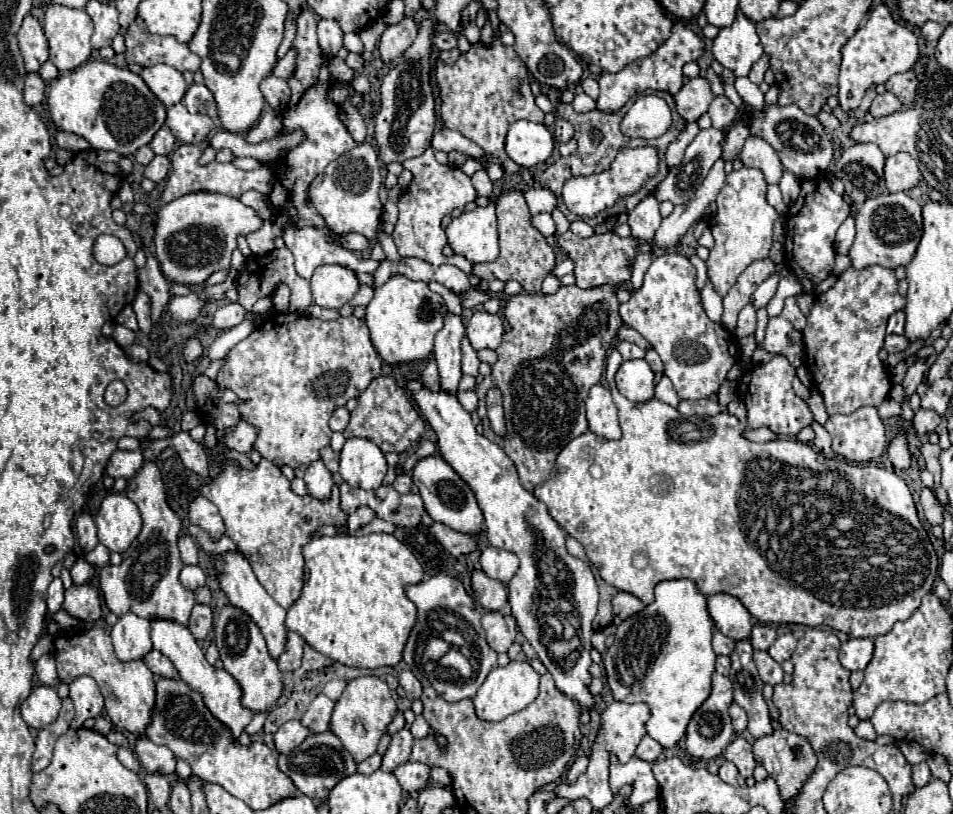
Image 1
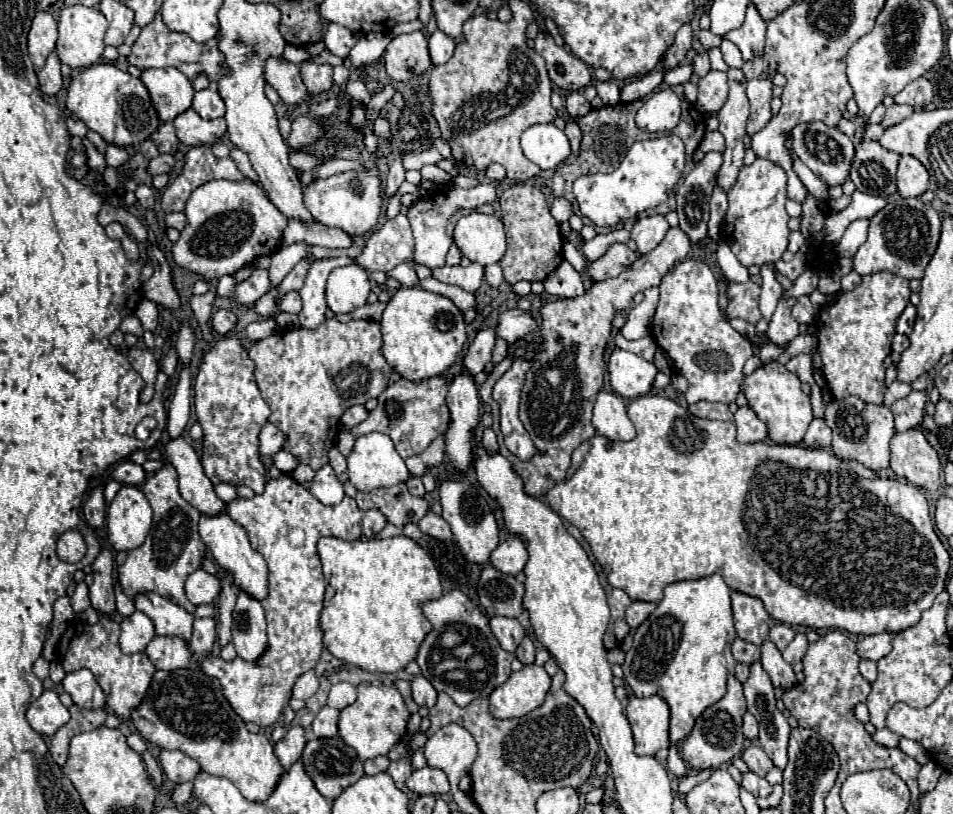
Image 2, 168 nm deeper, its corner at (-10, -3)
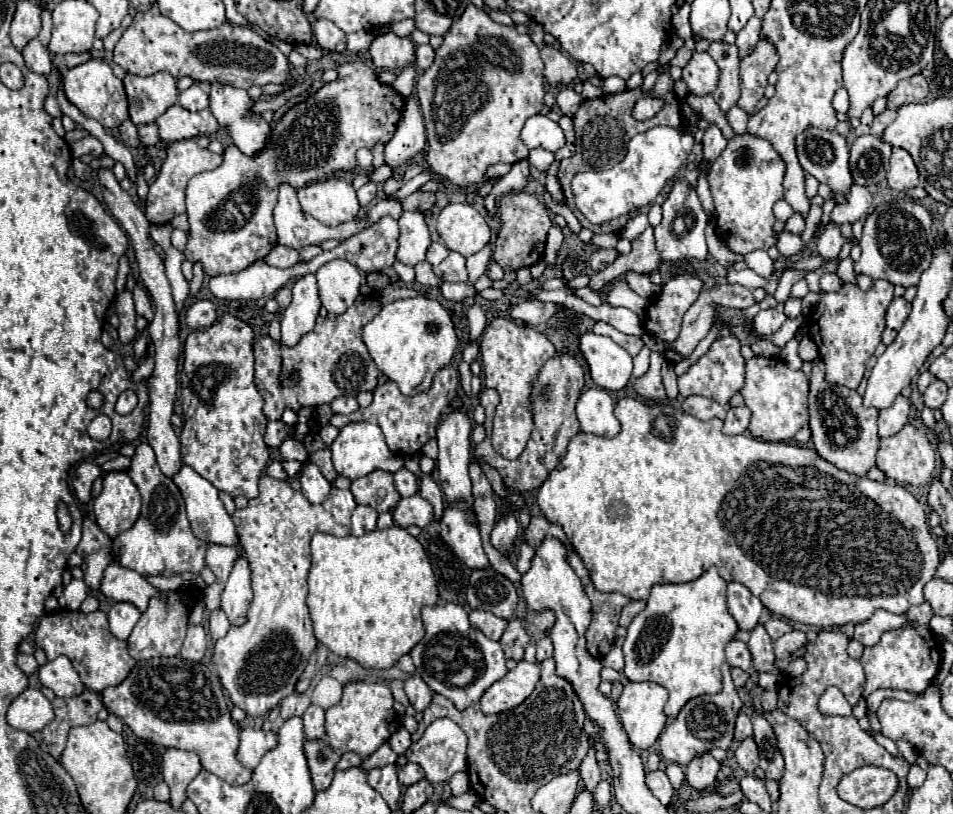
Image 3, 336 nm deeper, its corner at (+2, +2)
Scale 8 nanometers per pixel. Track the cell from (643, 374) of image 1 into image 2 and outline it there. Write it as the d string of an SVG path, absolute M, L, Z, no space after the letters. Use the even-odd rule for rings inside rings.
M615 347L613 353L609 355L607 369L613 391L627 399L647 395L657 375L657 367L653 363L619 347Z

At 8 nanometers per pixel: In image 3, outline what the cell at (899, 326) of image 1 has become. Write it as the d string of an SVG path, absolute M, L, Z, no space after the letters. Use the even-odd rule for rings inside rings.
M893 298L889 310L887 310L887 326L893 330L899 330L903 322L907 320L911 312L911 304L905 298Z

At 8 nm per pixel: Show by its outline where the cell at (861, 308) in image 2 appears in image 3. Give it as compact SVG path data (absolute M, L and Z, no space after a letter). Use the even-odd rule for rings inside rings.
M877 280L867 292L863 292L857 284L845 282L841 290L823 294L815 312L807 318L807 330L827 366L825 380L829 384L841 384L857 390L863 380L865 362L881 342L881 332L885 330L885 312L891 300L893 284L887 280Z

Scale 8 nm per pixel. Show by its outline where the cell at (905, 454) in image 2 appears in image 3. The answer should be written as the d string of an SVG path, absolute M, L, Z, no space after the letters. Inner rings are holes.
M905 424L895 436L881 438L879 440L879 452L877 452L877 468L883 470L883 474L889 480L895 480L899 484L911 484L911 486L927 486L933 480L935 470L935 450L925 434L921 434L915 426Z

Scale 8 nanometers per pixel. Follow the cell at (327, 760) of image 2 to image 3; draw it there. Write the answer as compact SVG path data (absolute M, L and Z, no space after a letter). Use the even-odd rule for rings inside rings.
M305 740L303 748L315 790L327 790L333 780L335 766L341 760L341 752L333 750L327 740Z

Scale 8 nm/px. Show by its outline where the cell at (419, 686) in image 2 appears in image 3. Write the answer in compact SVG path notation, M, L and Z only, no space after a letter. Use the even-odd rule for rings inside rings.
M417 674L405 680L405 694L407 694L411 706L413 706L417 712L425 710L425 708L429 706L429 702L431 702L431 696L433 696L431 688L429 688L429 686L421 680L421 676L417 676Z

